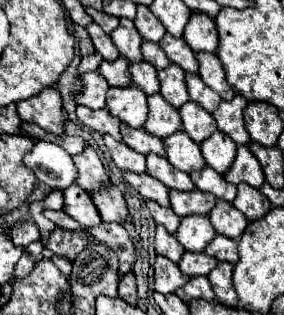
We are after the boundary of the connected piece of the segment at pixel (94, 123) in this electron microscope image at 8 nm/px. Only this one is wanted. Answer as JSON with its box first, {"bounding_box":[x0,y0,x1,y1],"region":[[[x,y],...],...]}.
{"bounding_box":[76,106,122,140],"region":[[[78,106],[76,116],[84,126],[88,126],[88,128],[100,132],[100,134],[110,134],[114,140],[122,140],[122,136],[120,136],[120,120],[110,116],[104,108],[102,110],[90,110],[86,106]]]}

